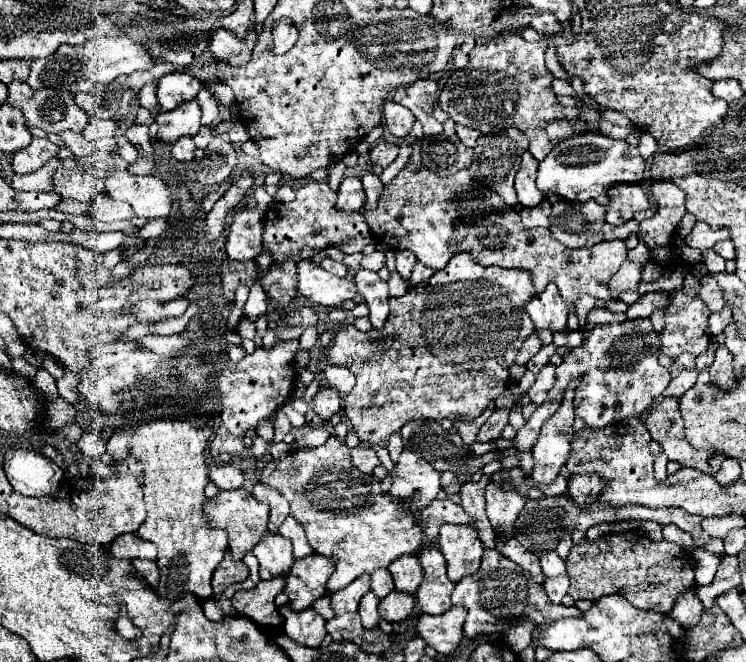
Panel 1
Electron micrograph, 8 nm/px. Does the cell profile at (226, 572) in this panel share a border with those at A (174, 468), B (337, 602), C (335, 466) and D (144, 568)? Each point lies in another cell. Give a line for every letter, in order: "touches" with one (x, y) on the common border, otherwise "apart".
A: touches (213, 573)
B: apart
C: apart
D: apart

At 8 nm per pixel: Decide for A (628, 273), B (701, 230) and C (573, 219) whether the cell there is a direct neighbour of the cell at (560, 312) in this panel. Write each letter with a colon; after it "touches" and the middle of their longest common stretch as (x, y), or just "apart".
A: apart
B: apart
C: apart

